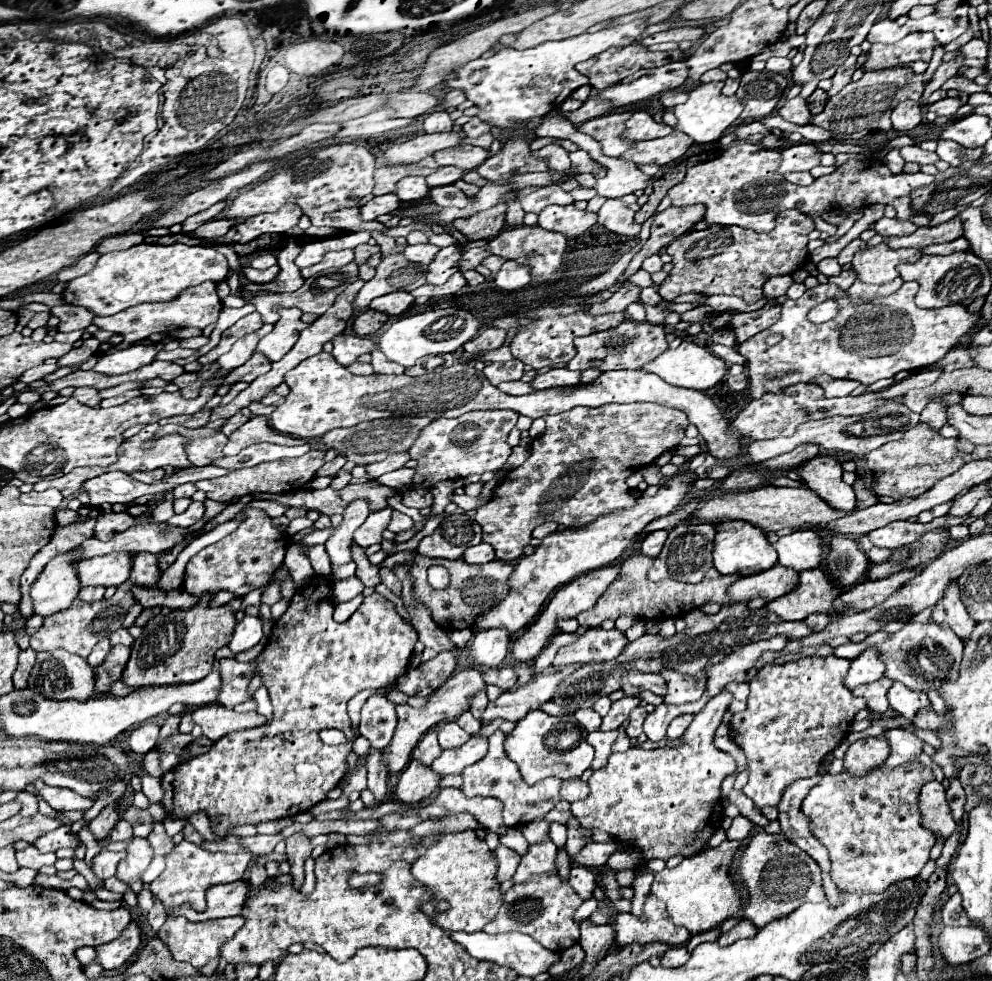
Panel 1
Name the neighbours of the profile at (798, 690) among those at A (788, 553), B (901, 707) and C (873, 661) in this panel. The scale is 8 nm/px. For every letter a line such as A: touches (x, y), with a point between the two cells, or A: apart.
A: apart
B: apart
C: touches (846, 676)

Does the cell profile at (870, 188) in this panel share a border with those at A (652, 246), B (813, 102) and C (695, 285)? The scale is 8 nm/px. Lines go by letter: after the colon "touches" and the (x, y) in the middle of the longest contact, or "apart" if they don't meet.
A: touches (690, 205)
B: apart
C: touches (773, 221)

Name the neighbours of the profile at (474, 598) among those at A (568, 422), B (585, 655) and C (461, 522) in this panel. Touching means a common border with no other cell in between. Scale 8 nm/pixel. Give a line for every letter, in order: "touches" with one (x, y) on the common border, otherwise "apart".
A: touches (504, 561)
B: apart
C: touches (439, 557)

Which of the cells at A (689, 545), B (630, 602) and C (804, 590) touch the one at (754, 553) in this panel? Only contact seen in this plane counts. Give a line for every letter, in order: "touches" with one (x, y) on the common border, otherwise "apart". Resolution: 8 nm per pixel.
A: touches (712, 551)
B: touches (725, 574)
C: apart

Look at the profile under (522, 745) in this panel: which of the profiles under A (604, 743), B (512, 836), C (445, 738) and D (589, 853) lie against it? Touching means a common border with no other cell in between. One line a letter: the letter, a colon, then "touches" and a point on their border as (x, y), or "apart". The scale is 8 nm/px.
A: touches (592, 748)
B: apart
C: apart
D: apart

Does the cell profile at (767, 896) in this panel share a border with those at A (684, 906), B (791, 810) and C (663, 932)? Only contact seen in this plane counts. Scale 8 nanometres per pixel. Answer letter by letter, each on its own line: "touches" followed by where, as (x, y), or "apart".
A: touches (741, 890)
B: touches (797, 845)
C: apart

